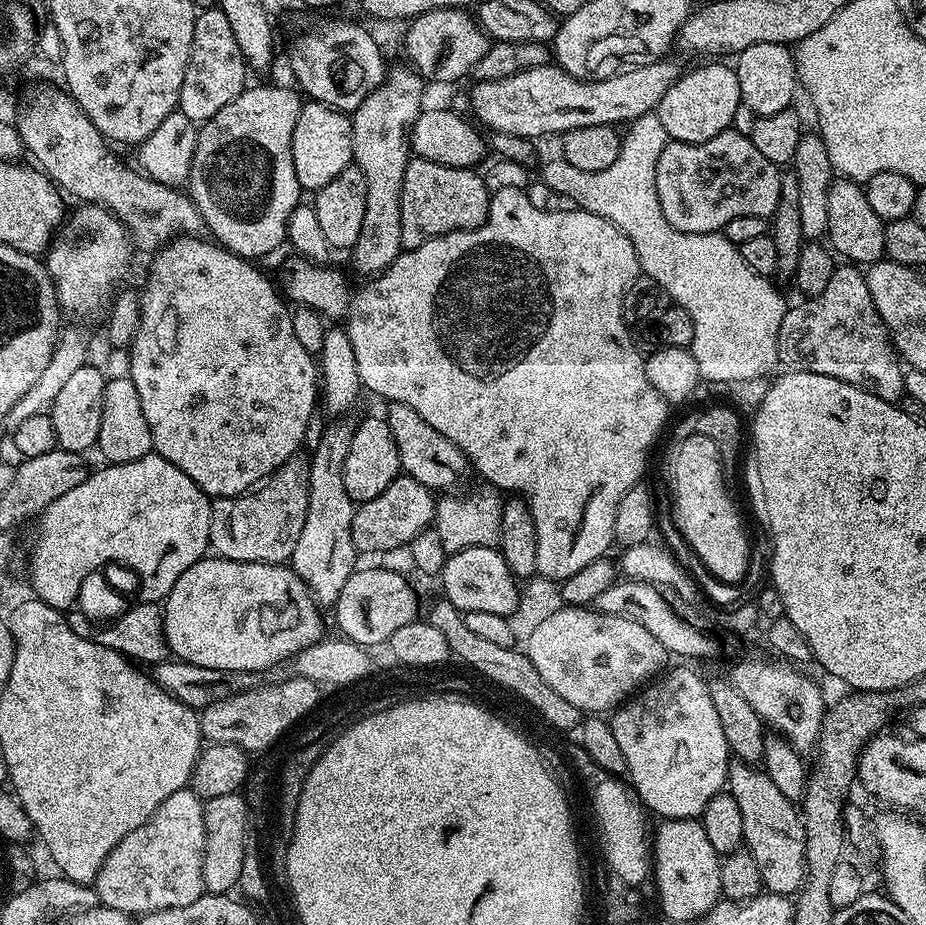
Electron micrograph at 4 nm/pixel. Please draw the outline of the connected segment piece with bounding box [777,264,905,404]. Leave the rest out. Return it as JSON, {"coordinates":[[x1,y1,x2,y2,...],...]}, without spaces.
{"coordinates":[[837,265,821,294,799,302,787,309,779,330,777,361,783,369,838,378,883,401,896,404,903,399,905,371,899,353,874,306,865,273,857,265]]}

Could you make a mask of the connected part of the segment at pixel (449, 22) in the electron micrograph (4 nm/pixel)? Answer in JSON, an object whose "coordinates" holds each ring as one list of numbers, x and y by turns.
{"coordinates":[[439,8,423,12,421,16,413,16,405,28,408,28,404,32,407,63,425,82,437,80,440,84,452,84,464,75,467,77,478,58,486,54,490,43,487,34,463,8]]}

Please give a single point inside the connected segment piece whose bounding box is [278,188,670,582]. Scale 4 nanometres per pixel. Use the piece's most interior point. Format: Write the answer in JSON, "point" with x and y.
{"point":[510,338]}

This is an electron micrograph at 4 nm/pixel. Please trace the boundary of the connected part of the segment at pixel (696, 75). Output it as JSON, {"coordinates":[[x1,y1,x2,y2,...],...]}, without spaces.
{"coordinates":[[704,62,693,72,685,71,662,94,662,102,657,106,657,118,666,126,669,140,681,140,687,144,701,144,718,134,729,131,734,122,734,112,742,102,735,67,724,62]]}

